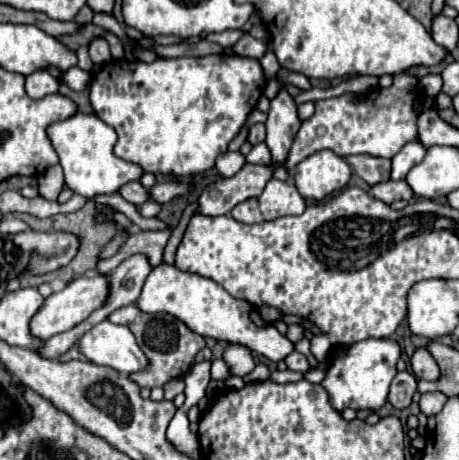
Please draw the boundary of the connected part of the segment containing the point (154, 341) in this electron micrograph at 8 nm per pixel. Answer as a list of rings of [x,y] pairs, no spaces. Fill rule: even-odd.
[[[127,305],[127,307],[113,311],[109,315],[109,321],[117,323],[117,325],[127,325],[133,331],[133,335],[137,337],[137,343],[141,345],[143,353],[149,359],[149,367],[145,371],[131,375],[131,379],[139,387],[149,387],[149,389],[163,387],[169,379],[185,375],[191,369],[191,363],[193,363],[193,357],[197,355],[197,351],[201,351],[205,347],[205,337],[193,333],[183,321],[179,321],[177,317],[167,315],[167,313],[149,315],[149,313],[139,311],[137,305]]]

